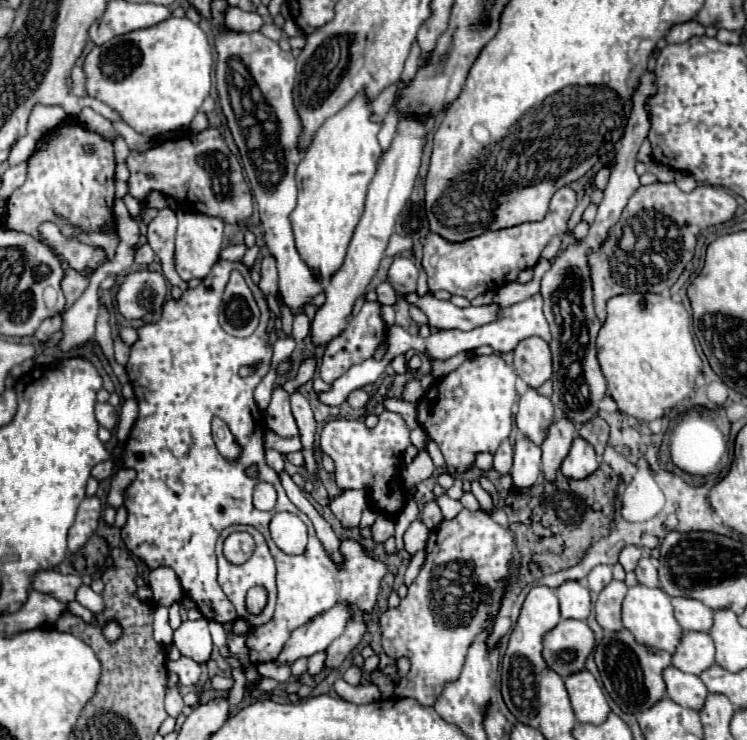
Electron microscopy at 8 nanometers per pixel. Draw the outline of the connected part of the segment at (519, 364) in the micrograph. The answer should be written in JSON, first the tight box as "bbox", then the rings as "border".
{"bbox":[513,337,551,389],"border":[[[539,337],[523,339],[515,349],[513,367],[517,375],[533,389],[551,379],[551,351]]]}

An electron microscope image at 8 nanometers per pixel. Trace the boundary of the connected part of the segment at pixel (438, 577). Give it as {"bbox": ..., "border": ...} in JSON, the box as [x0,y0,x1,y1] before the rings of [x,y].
{"bbox":[381,509,515,705],"border":[[[463,509],[457,517],[441,521],[431,531],[425,551],[425,565],[419,577],[409,587],[407,597],[401,599],[401,605],[397,609],[387,609],[381,615],[381,631],[383,649],[389,657],[399,659],[407,653],[411,659],[411,671],[397,683],[395,697],[413,697],[423,705],[433,705],[439,697],[439,691],[443,691],[443,683],[447,683],[447,679],[459,677],[471,639],[475,639],[475,635],[483,627],[487,627],[489,619],[497,615],[505,593],[505,585],[501,579],[509,575],[515,543],[511,529],[503,529],[501,525],[497,525],[487,513]]]}

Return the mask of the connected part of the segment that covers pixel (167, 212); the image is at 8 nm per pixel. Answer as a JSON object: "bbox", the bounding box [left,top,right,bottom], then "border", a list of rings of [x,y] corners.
{"bbox":[147,207,189,291],"border":[[[165,207],[159,211],[159,215],[149,223],[147,227],[147,241],[155,255],[163,263],[163,273],[169,279],[171,285],[181,287],[181,291],[187,291],[189,285],[177,275],[173,265],[173,251],[175,251],[175,233],[177,233],[177,217],[175,211]]]}

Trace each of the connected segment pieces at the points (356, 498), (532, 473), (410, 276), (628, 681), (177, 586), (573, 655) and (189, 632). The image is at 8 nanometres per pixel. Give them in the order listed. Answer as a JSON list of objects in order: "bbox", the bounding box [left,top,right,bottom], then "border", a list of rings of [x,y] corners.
[{"bbox":[331,491,369,529],"border":[[[343,491],[337,499],[331,501],[331,511],[333,515],[341,521],[341,525],[345,529],[357,527],[361,521],[361,513],[363,509],[367,509],[369,499],[367,499],[367,491]]]},{"bbox":[511,437,541,489],"border":[[[527,437],[515,441],[515,461],[511,469],[513,485],[519,489],[531,487],[541,473],[541,449]]]},{"bbox":[389,257,417,293],"border":[[[395,257],[389,269],[389,283],[397,293],[411,293],[417,287],[417,265],[407,257]]]},{"bbox":[593,629,671,713],"border":[[[623,629],[619,633],[605,633],[603,641],[597,643],[593,655],[607,693],[621,707],[623,713],[643,713],[649,707],[653,707],[659,699],[663,699],[667,691],[663,681],[663,669],[671,665],[671,655],[667,651],[657,651],[639,645],[633,639],[633,635],[627,629]]]},{"bbox":[149,567,183,607],"border":[[[157,567],[149,573],[149,587],[153,591],[153,601],[163,607],[183,601],[183,589],[179,577],[171,567]]]},{"bbox":[543,619,595,679],"border":[[[563,619],[545,635],[543,657],[547,665],[565,679],[585,667],[593,647],[595,635],[585,621]]]},{"bbox":[173,621,213,663],"border":[[[183,621],[183,625],[175,631],[173,643],[179,647],[181,655],[191,657],[195,663],[207,663],[211,659],[213,641],[209,633],[209,621]]]}]

